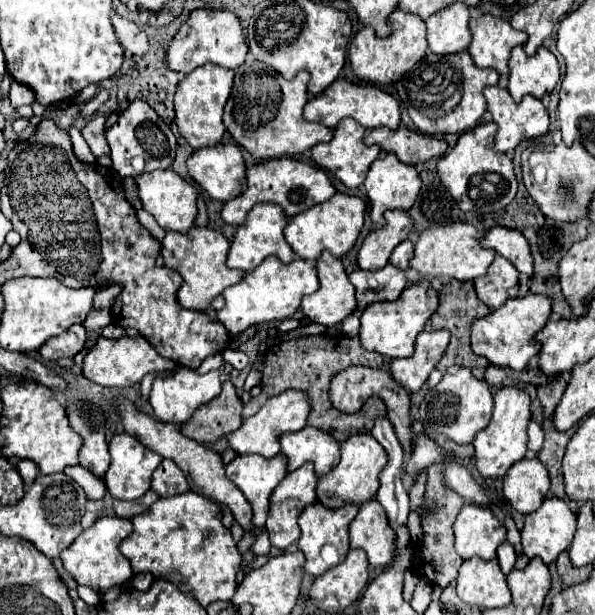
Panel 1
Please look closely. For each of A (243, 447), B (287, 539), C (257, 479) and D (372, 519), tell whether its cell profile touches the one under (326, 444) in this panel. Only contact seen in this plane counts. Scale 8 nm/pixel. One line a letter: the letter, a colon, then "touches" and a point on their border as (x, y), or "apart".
A: touches (288, 431)
B: touches (304, 463)
C: touches (286, 460)
D: apart

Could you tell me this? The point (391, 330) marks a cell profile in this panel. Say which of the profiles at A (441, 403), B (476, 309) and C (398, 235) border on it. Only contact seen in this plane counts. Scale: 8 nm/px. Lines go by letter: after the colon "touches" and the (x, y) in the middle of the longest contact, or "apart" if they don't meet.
A: apart
B: touches (435, 310)
C: apart

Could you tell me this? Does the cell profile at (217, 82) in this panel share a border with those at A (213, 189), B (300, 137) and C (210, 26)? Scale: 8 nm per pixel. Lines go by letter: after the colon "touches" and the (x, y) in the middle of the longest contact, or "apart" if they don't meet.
A: touches (206, 145)
B: touches (227, 102)
C: touches (206, 63)

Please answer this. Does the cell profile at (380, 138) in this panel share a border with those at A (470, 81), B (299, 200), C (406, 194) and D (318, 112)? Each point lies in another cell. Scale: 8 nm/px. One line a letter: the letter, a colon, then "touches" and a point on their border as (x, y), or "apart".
A: touches (429, 134)
B: apart
C: touches (399, 158)
D: touches (386, 126)

